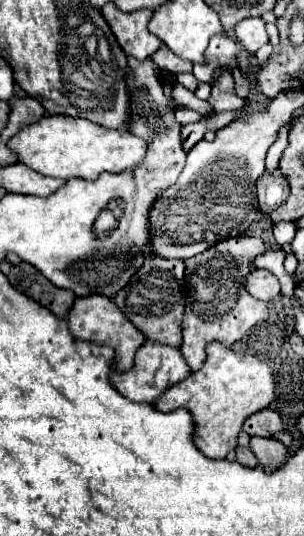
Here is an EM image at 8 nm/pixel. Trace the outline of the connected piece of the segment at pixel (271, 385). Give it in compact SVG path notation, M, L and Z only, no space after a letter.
M211 342L205 352L207 358L203 362L203 368L165 390L163 396L153 402L153 408L159 412L173 412L177 408L189 410L195 426L193 444L205 456L221 460L237 446L237 434L241 432L243 422L251 414L269 408L275 394L275 382L271 368L255 356L237 354L217 342Z

